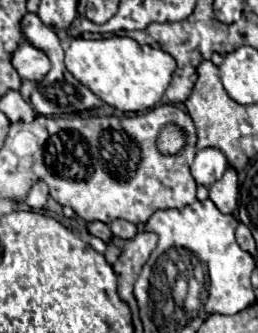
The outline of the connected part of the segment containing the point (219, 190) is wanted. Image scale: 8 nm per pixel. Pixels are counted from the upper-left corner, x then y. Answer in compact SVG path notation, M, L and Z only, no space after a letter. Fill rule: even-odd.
M227 168L223 178L209 186L209 198L223 214L231 214L237 208L237 196L239 196L237 172L233 168Z

